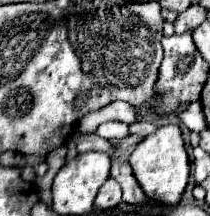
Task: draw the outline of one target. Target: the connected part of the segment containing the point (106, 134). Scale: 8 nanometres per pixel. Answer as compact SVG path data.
M106 121L98 127L98 135L102 139L122 139L128 135L128 125L120 121Z

